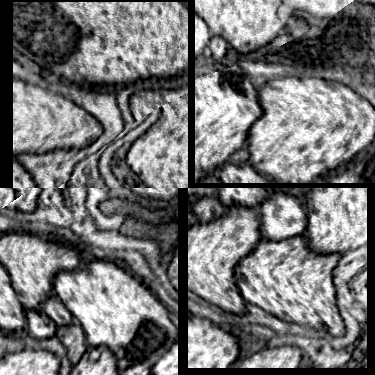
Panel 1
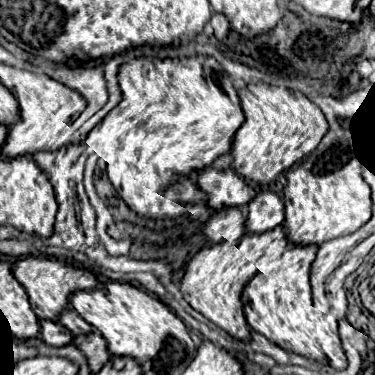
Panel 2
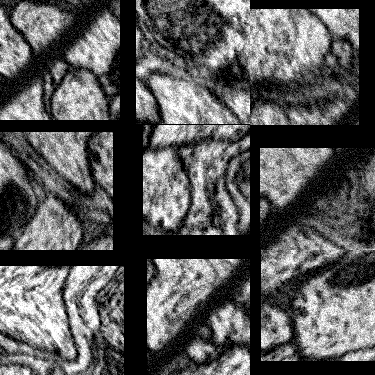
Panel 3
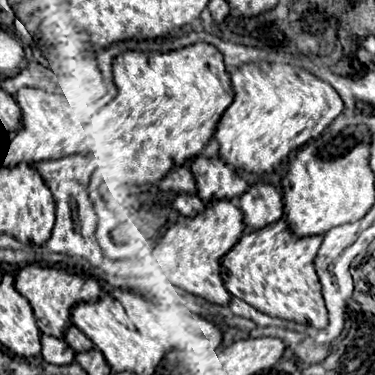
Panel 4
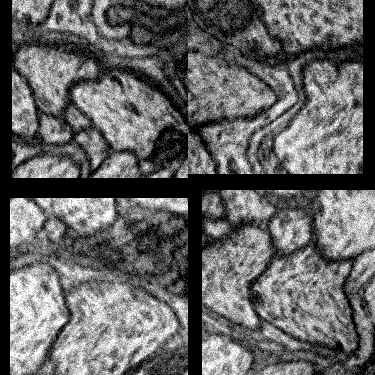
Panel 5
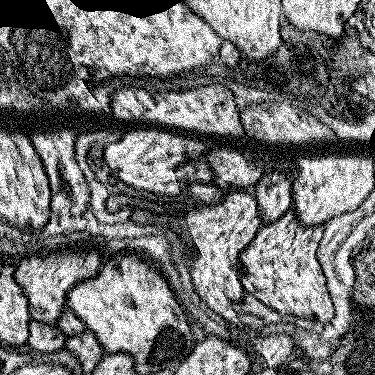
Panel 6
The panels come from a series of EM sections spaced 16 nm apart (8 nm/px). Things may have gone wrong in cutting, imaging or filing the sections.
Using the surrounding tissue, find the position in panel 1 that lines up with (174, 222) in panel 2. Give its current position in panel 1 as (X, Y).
(166, 203)

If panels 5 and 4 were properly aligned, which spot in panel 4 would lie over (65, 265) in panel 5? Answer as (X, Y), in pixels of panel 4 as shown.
(229, 45)

